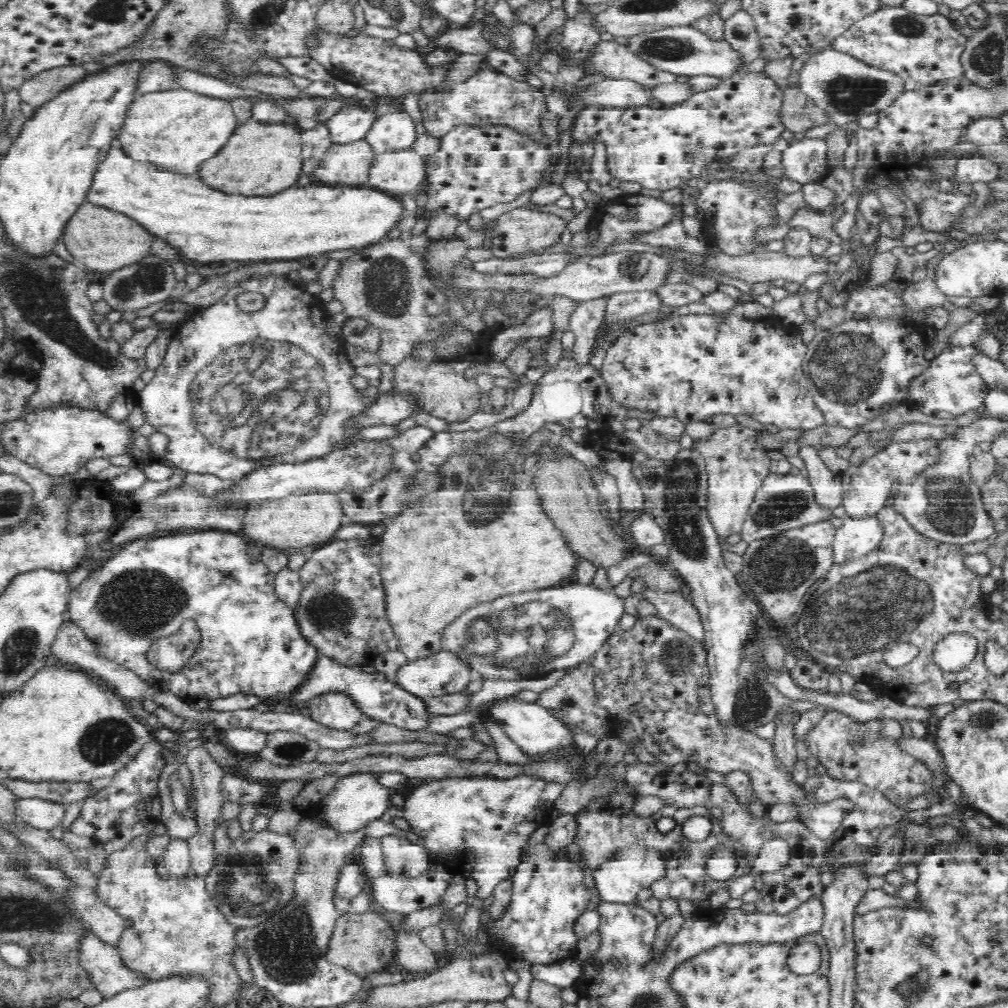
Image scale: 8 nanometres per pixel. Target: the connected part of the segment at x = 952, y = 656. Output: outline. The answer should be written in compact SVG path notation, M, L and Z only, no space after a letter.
M968 632L947 634L933 648L933 661L946 672L967 669L980 648L980 641Z

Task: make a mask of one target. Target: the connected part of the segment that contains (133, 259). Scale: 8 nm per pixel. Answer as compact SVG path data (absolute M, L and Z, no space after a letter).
M88 203L82 205L73 220L70 220L62 240L68 252L82 263L87 271L109 276L152 255L152 236L148 236L139 224L116 212L92 207Z

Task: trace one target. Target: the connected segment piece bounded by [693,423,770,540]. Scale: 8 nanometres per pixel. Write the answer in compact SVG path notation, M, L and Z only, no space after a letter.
M738 423L728 428L715 429L708 440L693 444L702 453L707 471L707 516L722 540L741 533L755 494L762 480L770 474L770 460L766 458L764 449L754 441L756 433Z

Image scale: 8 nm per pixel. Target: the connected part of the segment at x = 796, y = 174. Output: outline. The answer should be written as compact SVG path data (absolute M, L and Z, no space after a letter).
M823 139L792 141L781 152L780 178L800 185L820 183L831 169L827 148Z

